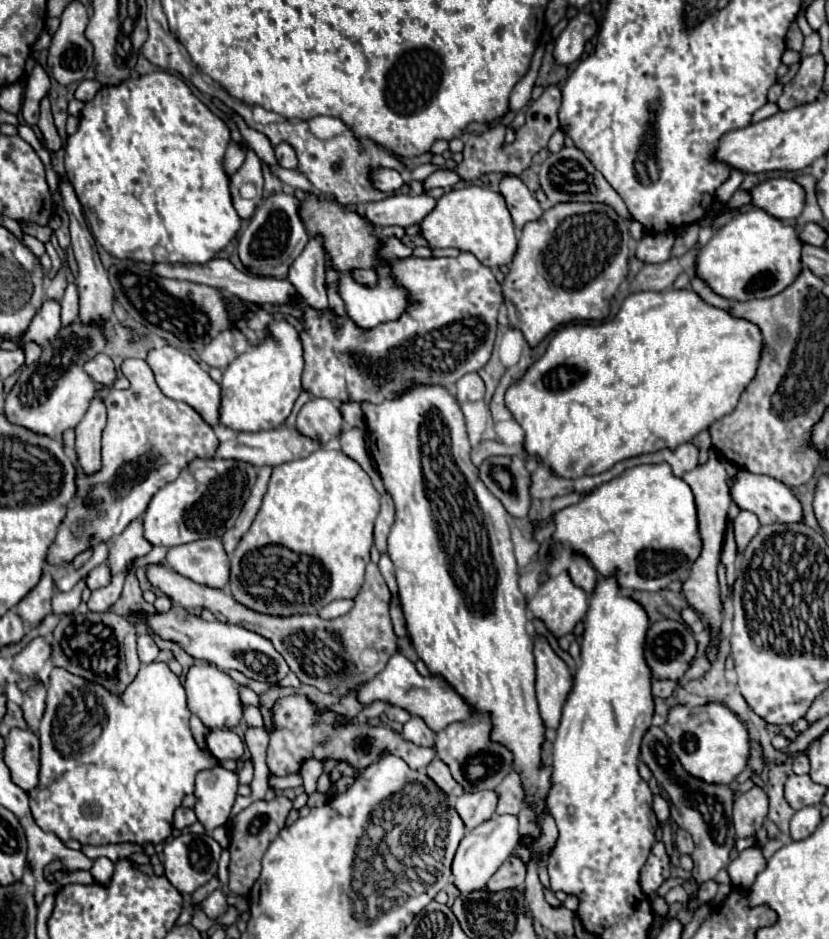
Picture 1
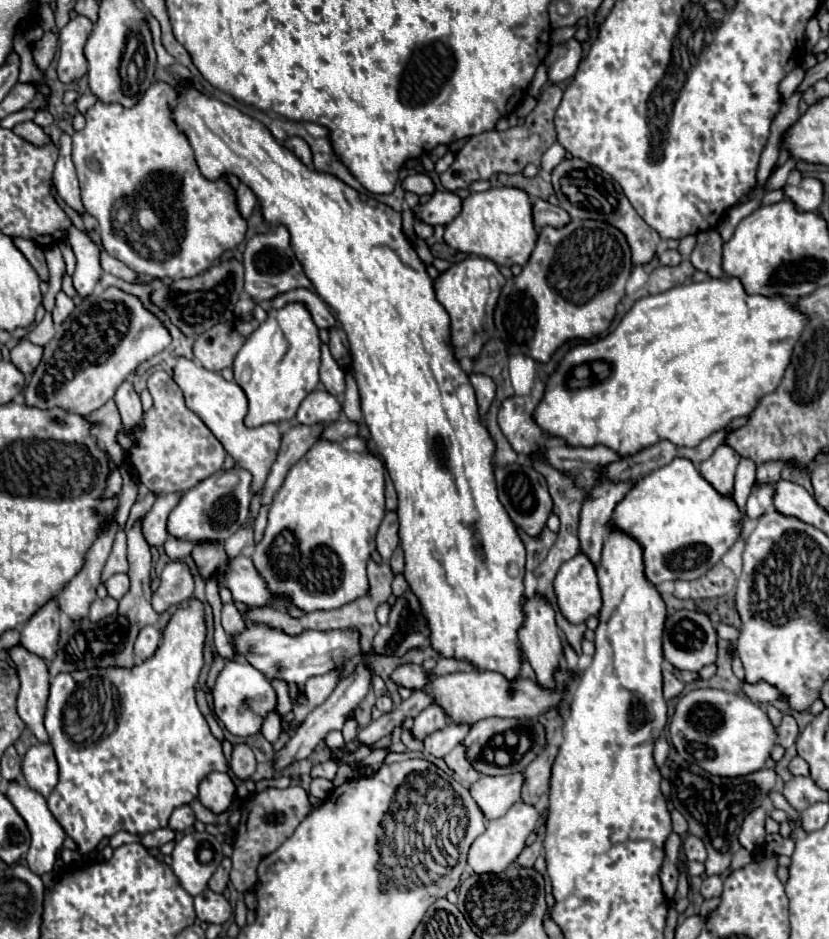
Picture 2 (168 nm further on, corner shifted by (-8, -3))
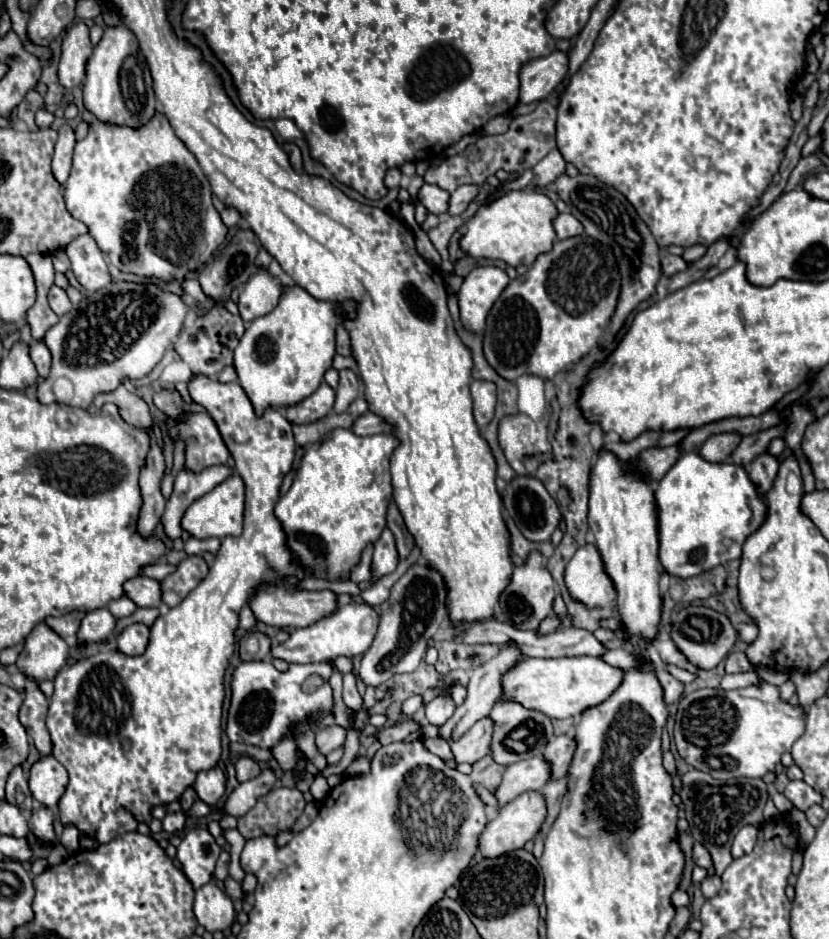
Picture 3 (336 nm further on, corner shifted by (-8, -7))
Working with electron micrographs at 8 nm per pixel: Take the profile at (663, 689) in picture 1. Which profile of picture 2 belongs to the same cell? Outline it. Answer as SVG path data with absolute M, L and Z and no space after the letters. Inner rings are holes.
M665 667L663 669L663 695L665 695L665 699L673 699L673 697L681 695L681 691L683 691L683 683L675 677L673 669Z

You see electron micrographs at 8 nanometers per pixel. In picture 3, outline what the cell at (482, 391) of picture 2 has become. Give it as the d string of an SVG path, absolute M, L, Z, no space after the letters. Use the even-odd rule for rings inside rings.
M473 381L471 383L471 397L473 397L473 417L479 427L485 427L495 413L495 385L487 381Z

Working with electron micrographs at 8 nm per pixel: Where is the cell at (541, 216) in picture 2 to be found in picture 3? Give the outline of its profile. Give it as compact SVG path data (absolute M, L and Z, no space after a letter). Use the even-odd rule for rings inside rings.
M561 213L561 215L553 221L553 225L555 225L555 231L557 231L557 239L561 239L561 241L585 233L583 225L581 225L571 213Z

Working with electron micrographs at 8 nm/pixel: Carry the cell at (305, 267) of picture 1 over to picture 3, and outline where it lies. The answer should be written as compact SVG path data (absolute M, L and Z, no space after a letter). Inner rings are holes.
M341 371L341 379L339 379L337 399L335 399L333 411L335 413L343 413L359 393L361 393L361 381L355 375L355 371Z

